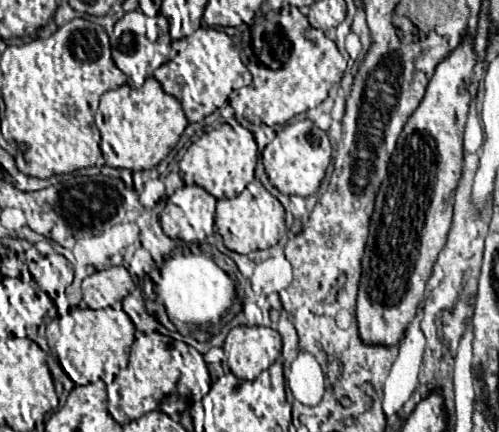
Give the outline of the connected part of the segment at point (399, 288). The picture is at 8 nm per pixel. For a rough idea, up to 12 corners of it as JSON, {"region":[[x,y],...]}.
{"region":[[474,41],[398,137],[362,259],[358,329],[396,345],[452,223]]}

